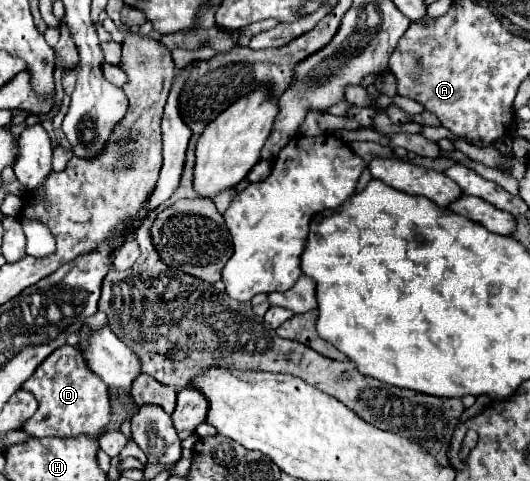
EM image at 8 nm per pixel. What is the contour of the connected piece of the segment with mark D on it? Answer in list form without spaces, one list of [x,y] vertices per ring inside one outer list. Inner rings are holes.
[[[64,345],[36,369],[36,373],[24,381],[22,389],[30,391],[38,401],[38,411],[22,427],[30,437],[78,437],[92,435],[100,437],[110,421],[108,387],[84,361],[78,347]]]

